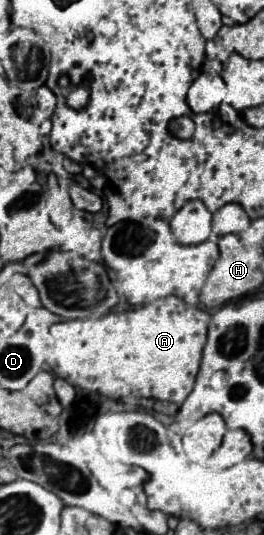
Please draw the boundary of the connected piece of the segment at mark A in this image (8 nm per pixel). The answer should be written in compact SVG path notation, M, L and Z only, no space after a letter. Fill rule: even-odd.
M165 296L137 305L133 310L112 311L91 320L57 322L49 328L51 336L55 338L55 374L77 388L93 390L113 400L135 396L183 404L183 400L191 394L195 376L199 372L209 320L211 316L205 310L189 306L177 296Z

